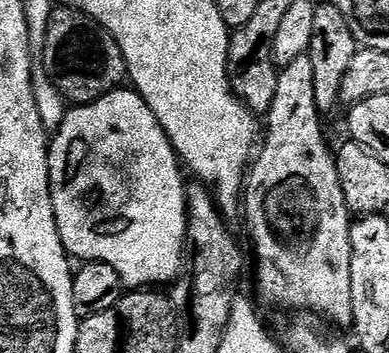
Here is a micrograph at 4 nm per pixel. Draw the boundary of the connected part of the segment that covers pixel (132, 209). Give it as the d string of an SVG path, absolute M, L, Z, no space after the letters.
M120 87L93 103L68 108L64 121L50 138L47 167L57 231L72 258L80 257L83 263L109 263L127 287L159 287L162 281L178 275L183 265L183 245L188 244L188 186L183 185L184 170L171 140L134 88Z

